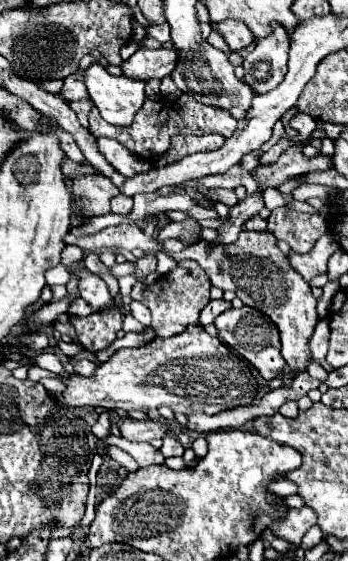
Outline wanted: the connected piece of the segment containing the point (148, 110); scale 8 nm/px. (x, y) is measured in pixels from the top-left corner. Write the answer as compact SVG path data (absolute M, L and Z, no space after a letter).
M181 95L177 101L145 101L141 111L135 115L129 127L121 127L105 123L99 111L93 107L89 111L89 131L95 137L111 137L119 141L123 147L141 155L141 159L155 159L169 149L169 141L173 135L205 135L205 133L221 133L223 137L233 135L237 129L237 121L229 111L221 111L219 107L209 107L197 103L191 95Z

